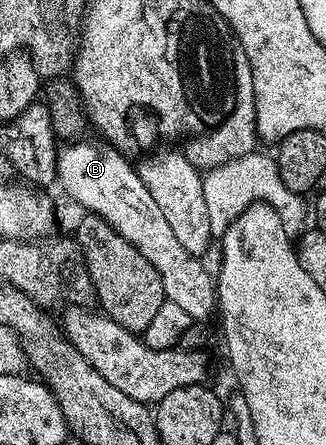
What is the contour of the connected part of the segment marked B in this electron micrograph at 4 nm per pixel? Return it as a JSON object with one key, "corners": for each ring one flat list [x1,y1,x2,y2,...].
{"corners":[[79,138,65,143,56,153,56,178,59,187,64,187,67,197,77,200,85,213,102,217,107,224,130,246,142,254,158,270,167,299,178,302,193,321,211,321,217,311,216,285,213,273,197,257,192,256,182,242,178,242,174,229,166,222,158,202,154,202,146,182,139,171,128,161,129,157,119,148,107,142,95,144,89,138]]}

